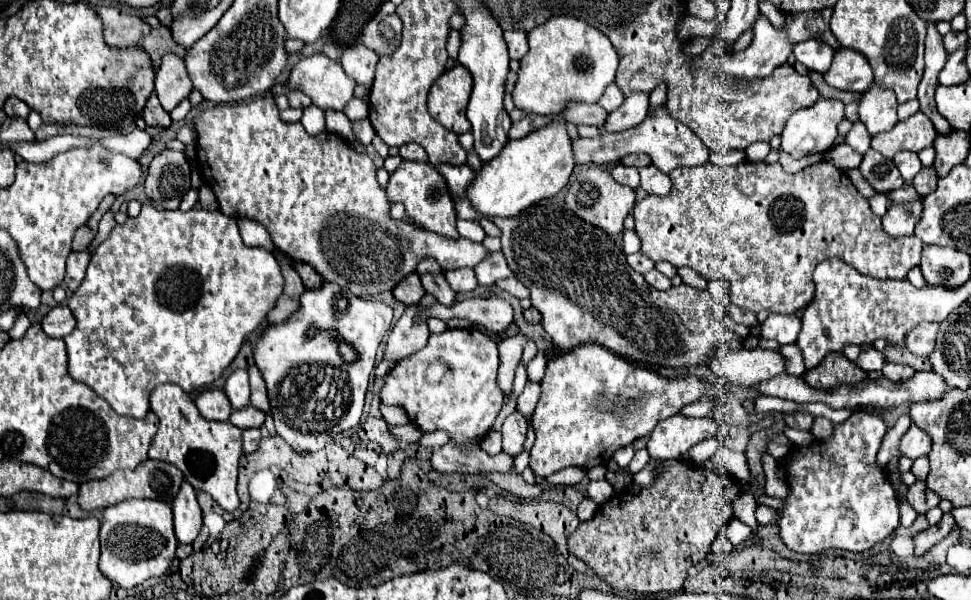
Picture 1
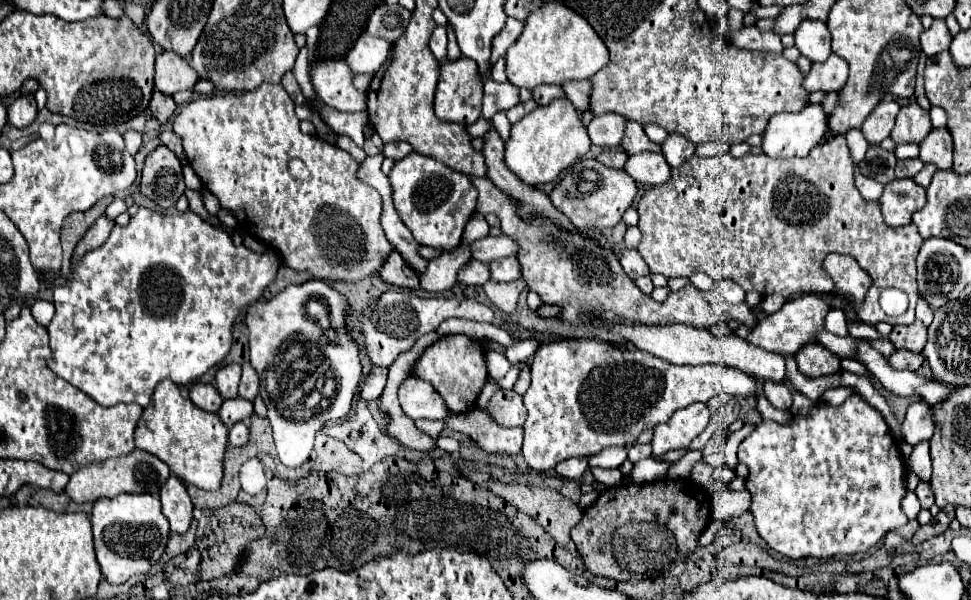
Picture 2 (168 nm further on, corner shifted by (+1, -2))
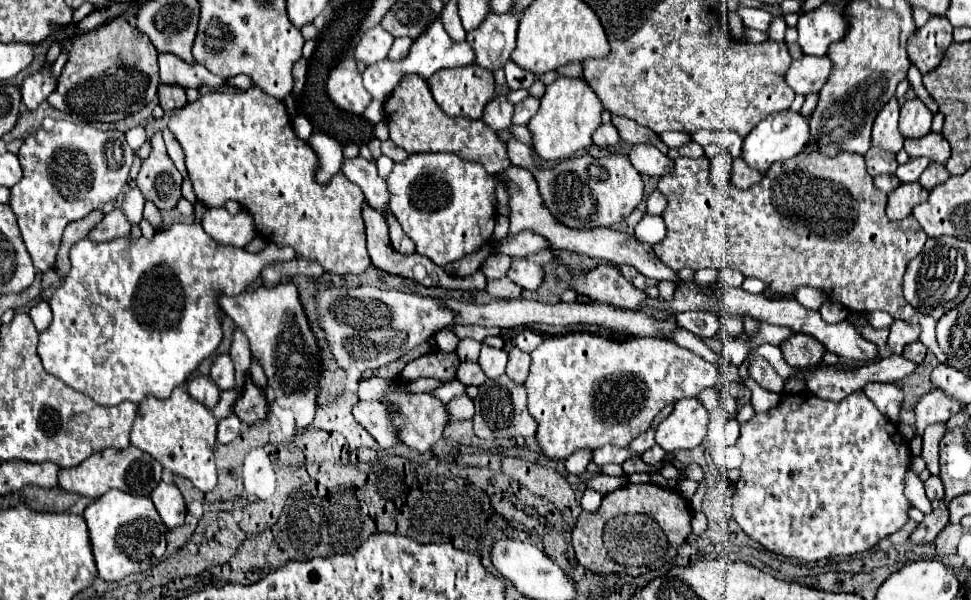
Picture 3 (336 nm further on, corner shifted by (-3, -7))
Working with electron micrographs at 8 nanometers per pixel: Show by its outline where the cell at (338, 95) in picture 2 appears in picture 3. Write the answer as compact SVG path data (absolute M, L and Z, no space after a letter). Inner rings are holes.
M352 58L342 60L328 78L328 94L330 98L346 112L362 114L372 102L370 92L362 84L362 74L356 70L356 62Z

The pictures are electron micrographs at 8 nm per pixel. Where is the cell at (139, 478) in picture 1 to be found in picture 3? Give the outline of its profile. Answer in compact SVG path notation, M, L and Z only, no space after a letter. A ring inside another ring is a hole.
M128 446L122 450L106 448L102 452L92 454L82 464L74 468L62 468L58 472L58 484L64 490L76 492L88 498L98 498L112 488L128 492L128 494L136 494L136 496L150 496L152 488L156 488L160 480L162 480L162 466L148 452L142 452L140 448L134 448L134 446Z

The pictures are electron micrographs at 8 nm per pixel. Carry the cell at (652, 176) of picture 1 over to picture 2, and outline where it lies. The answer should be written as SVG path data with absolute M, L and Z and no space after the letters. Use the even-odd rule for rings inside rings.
M640 153L640 155L628 157L624 171L634 181L646 183L652 187L660 185L660 183L668 183L668 179L670 179L668 163L664 163L662 155L654 155L654 153Z

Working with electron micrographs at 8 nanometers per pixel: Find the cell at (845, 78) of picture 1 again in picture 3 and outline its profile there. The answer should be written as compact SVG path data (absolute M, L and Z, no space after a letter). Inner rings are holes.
M804 56L800 60L792 60L786 72L786 84L796 94L804 94L804 96L812 92L820 92L830 70L832 70L832 62L828 60L828 56L820 56L820 58Z

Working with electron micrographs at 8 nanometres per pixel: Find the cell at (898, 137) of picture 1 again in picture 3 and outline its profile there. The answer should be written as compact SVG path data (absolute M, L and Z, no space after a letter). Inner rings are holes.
M906 100L900 108L900 132L904 138L926 136L932 124L932 112L918 100Z

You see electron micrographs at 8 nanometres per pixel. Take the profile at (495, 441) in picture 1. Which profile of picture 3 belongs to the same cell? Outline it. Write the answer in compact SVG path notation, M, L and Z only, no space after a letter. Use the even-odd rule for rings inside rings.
M396 380L396 384L400 386L396 392L390 392L382 404L392 412L390 414L390 422L392 426L398 430L398 440L404 442L408 448L418 450L418 452L428 452L440 438L448 424L449 415L446 410L446 404L442 404L432 392L406 392L404 386L408 384L406 380Z

